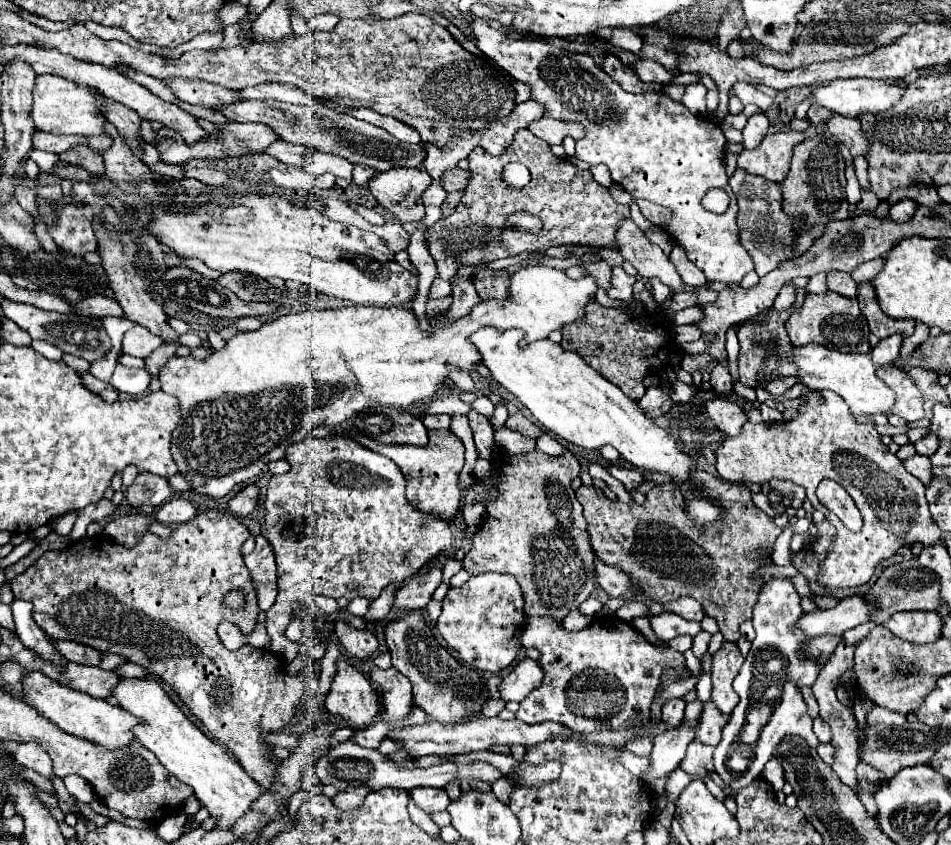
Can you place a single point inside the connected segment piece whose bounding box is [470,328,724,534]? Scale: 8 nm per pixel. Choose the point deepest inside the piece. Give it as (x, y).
(564, 394)

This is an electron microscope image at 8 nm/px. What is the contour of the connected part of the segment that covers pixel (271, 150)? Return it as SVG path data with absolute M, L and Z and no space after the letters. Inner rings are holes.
M274 142L270 144L262 154L268 154L268 156L274 156L276 160L284 162L284 164L292 164L292 166L300 166L302 168L302 154L304 154L304 146L294 146L294 144L288 144L288 142Z

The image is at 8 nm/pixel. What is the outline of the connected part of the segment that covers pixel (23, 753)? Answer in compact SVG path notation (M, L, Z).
M28 742L28 744L20 744L14 752L14 758L18 758L18 762L22 762L22 766L36 770L38 774L46 776L48 780L54 778L52 772L52 762L50 756L42 750L42 746L38 746L36 742Z

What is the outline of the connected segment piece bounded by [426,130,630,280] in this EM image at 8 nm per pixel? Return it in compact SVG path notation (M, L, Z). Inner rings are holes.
M518 130L514 146L502 156L490 156L484 154L482 148L476 148L468 156L468 170L472 176L466 194L456 204L454 212L426 230L426 244L442 280L452 278L462 264L476 266L494 258L518 256L522 252L542 252L552 246L582 244L618 250L614 234L618 232L618 224L624 218L630 218L630 208L614 202L610 190L600 186L590 170L580 170L564 158L556 158L550 152L550 146L530 130ZM508 162L526 164L532 174L526 188L514 190L502 182L502 168ZM516 212L528 212L542 218L542 230L538 234L522 234L516 228L506 226L508 216Z

